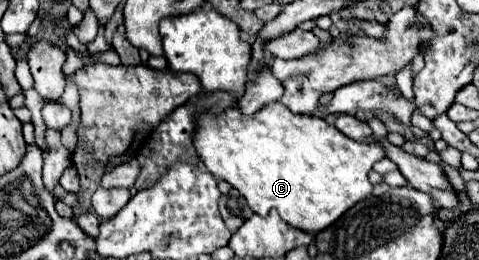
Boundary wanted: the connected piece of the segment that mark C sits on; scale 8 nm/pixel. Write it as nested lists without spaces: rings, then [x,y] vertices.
[[[236,101],[232,107],[224,109],[218,115],[198,111],[194,119],[196,127],[192,133],[192,143],[204,167],[216,179],[224,179],[234,189],[238,189],[254,213],[264,217],[270,209],[278,209],[278,215],[288,225],[308,233],[324,231],[352,205],[366,199],[372,193],[368,171],[376,161],[386,157],[386,151],[378,143],[368,145],[364,141],[354,141],[320,117],[290,113],[280,101],[264,105],[254,115],[242,115]]]

